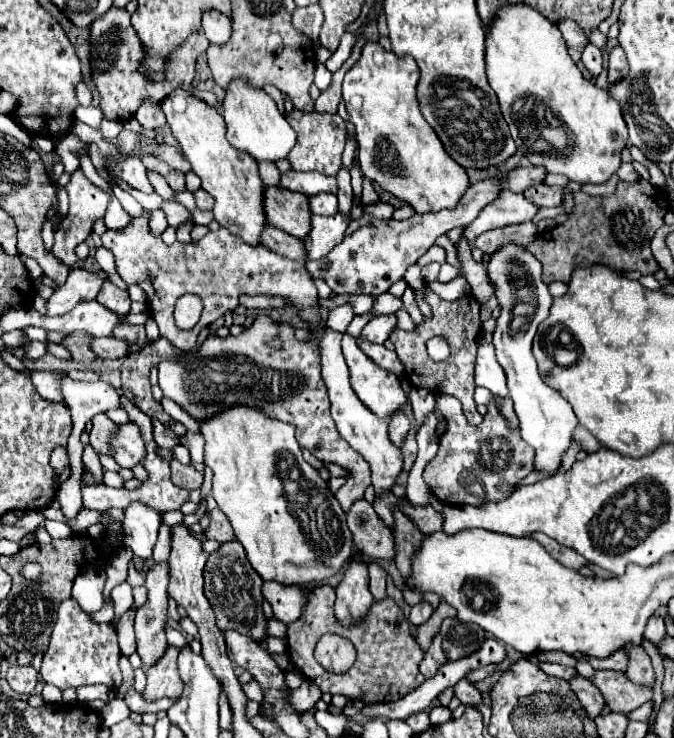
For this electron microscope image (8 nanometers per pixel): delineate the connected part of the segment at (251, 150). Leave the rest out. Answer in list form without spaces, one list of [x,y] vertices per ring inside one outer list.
[[[238,76],[226,86],[226,96],[222,102],[222,116],[228,126],[228,140],[232,146],[248,152],[254,160],[270,160],[276,162],[278,158],[286,158],[292,146],[296,144],[296,132],[286,122],[284,114],[278,112],[274,100],[260,88],[250,86],[248,78]]]

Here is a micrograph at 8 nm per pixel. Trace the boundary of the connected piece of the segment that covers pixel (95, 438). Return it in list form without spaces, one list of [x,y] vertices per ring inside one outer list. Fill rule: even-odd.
[[[96,414],[96,418],[90,420],[90,444],[92,448],[102,448],[108,442],[108,436],[114,430],[114,422],[108,420],[104,414]]]

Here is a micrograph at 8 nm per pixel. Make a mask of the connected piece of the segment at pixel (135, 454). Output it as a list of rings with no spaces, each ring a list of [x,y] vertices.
[[[116,424],[116,432],[110,440],[112,458],[122,468],[132,468],[144,458],[144,440],[134,424]]]

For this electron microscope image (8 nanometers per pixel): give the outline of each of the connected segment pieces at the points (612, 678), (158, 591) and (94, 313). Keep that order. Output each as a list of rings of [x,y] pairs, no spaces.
[[[596,670],[590,676],[590,682],[602,692],[606,706],[612,712],[630,712],[644,702],[652,698],[652,690],[644,686],[636,686],[634,682],[628,682],[624,672],[614,670]]]
[[[146,560],[146,588],[148,600],[136,610],[136,642],[144,668],[158,662],[168,648],[166,642],[166,614],[168,614],[168,564]]]
[[[80,302],[80,306],[76,306],[64,316],[42,318],[38,326],[60,332],[88,332],[90,336],[112,336],[112,330],[120,322],[122,322],[120,316],[112,314],[98,302]]]

